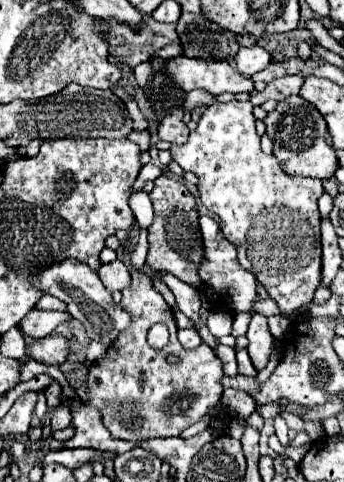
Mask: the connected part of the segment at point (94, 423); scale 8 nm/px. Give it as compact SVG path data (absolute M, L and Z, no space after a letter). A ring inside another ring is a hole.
M92 406L74 410L72 422L76 426L76 434L64 444L68 448L94 448L94 450L112 451L119 455L137 445L127 440L113 439L110 432L102 426L100 414Z

